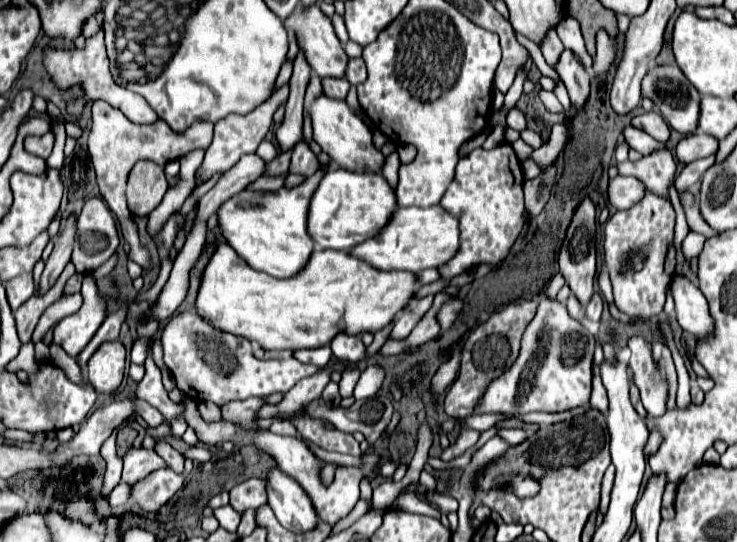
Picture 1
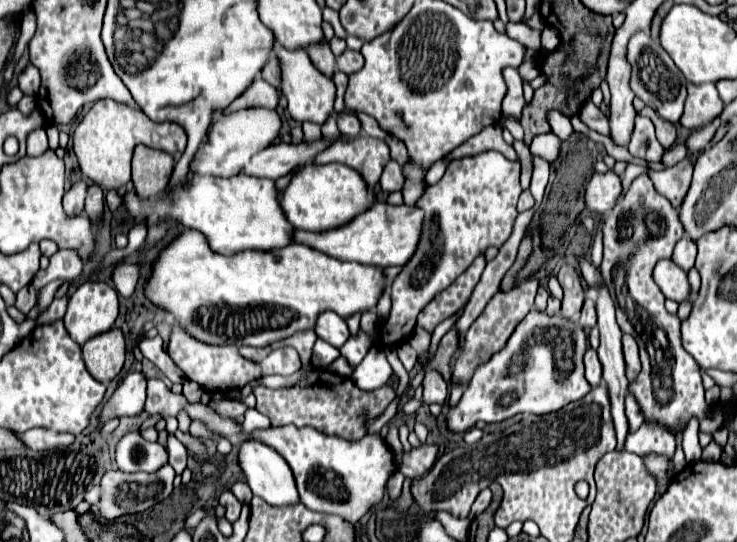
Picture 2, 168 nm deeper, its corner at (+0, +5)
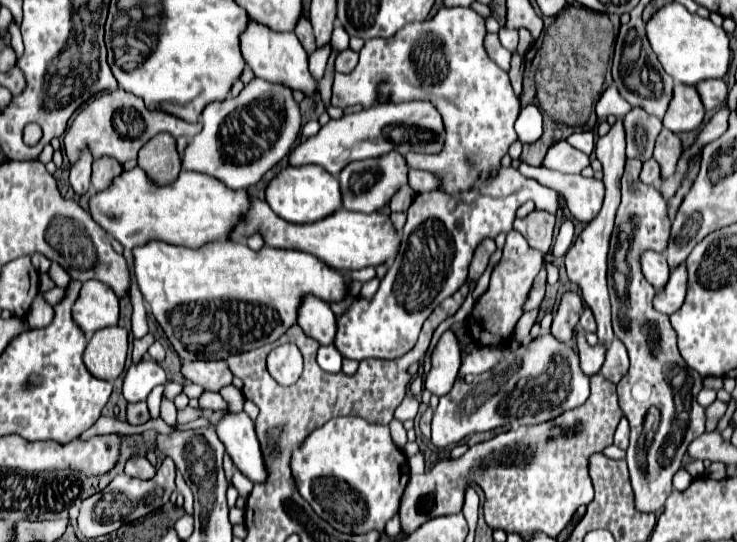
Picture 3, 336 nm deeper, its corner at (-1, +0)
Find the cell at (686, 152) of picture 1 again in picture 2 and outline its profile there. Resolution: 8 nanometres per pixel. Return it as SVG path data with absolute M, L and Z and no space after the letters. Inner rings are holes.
M680 142L680 144L674 144L670 150L666 150L666 152L662 154L662 160L660 160L660 162L662 162L666 168L670 168L670 166L678 164L684 156L686 156L686 146Z

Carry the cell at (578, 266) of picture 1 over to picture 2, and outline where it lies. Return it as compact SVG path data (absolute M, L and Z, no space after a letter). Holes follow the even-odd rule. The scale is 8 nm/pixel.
M564 266L558 274L558 282L564 290L562 298L562 316L566 320L576 320L580 316L580 308L584 302L584 290L580 284L580 278L572 266Z

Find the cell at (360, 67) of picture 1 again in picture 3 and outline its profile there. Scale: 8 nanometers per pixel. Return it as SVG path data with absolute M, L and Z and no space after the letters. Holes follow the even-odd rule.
M351 49L341 51L337 55L337 59L335 59L335 71L339 71L339 73L351 73L355 69L355 65L357 65L357 59L359 59L359 55L355 51L351 51Z

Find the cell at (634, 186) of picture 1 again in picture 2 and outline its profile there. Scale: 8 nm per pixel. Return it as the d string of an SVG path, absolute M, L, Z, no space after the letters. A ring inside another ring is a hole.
M608 170L604 174L592 174L592 178L586 184L584 204L590 212L604 214L610 208L614 208L620 192L622 192L620 176L616 176L612 170Z

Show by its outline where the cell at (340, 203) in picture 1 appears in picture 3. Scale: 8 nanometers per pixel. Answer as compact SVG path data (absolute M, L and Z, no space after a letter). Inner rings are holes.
M303 165L303 167L285 167L267 187L267 203L275 215L289 223L315 223L335 213L343 205L343 195L339 187L339 179L327 173L319 165Z

